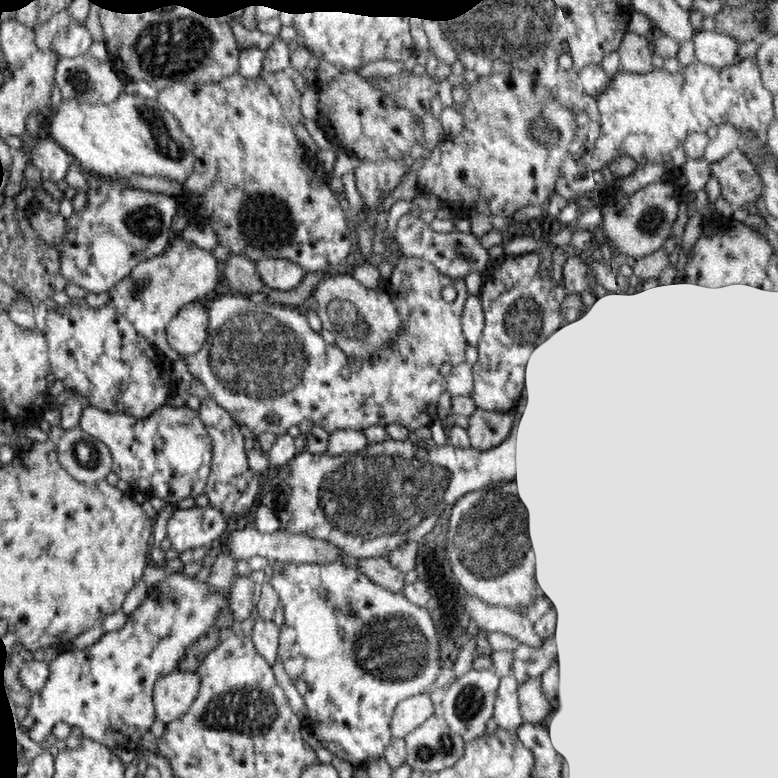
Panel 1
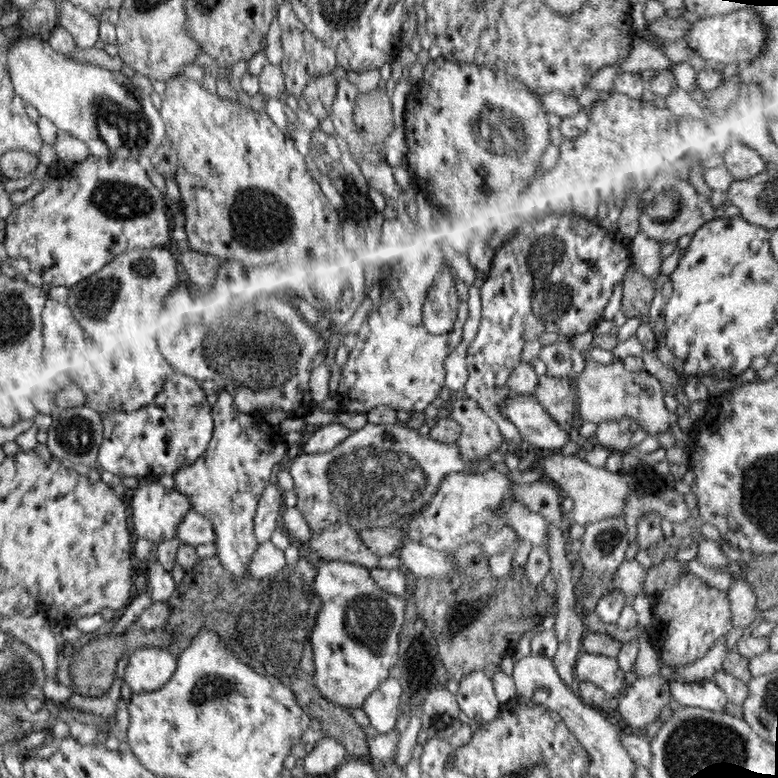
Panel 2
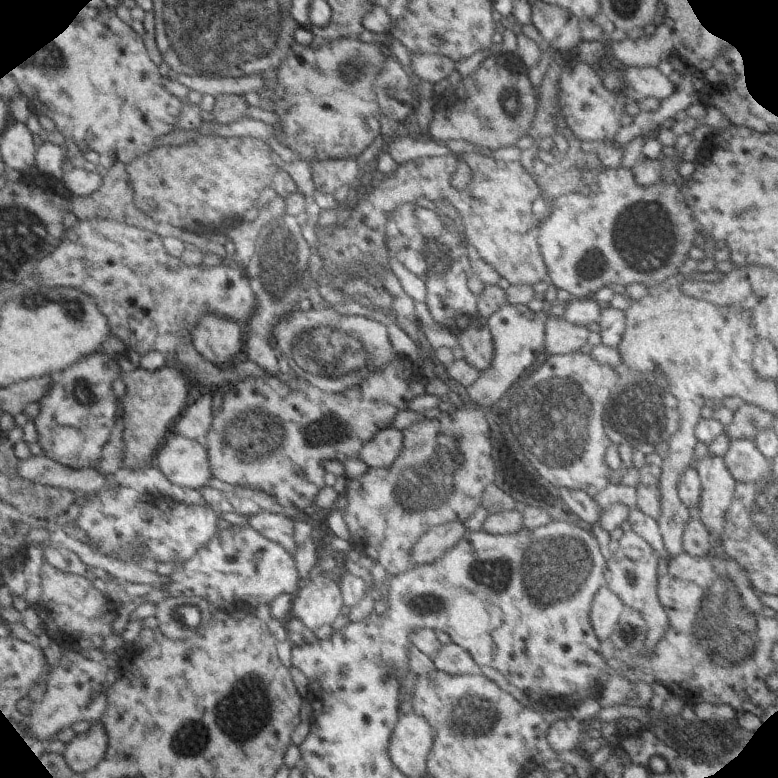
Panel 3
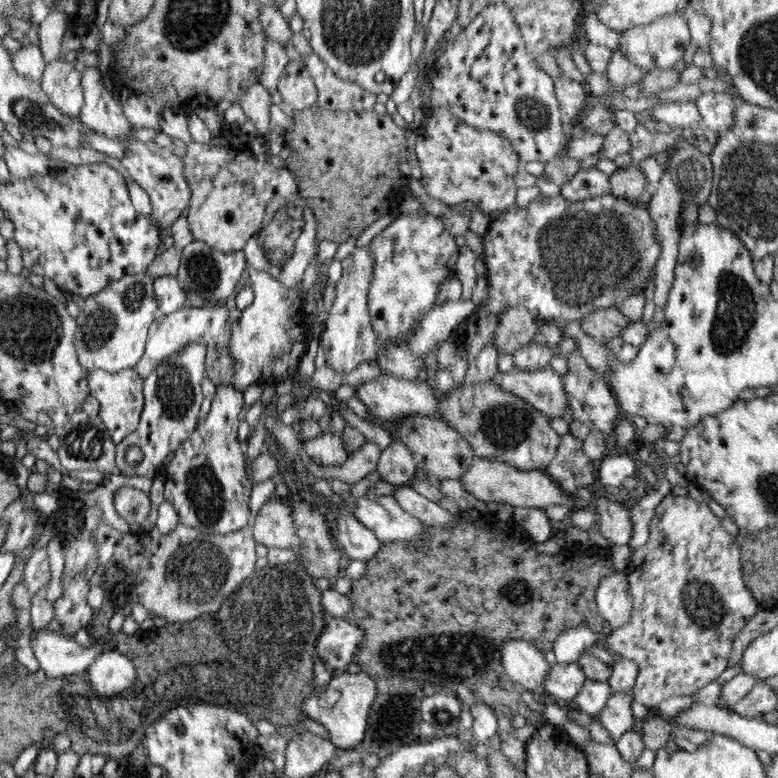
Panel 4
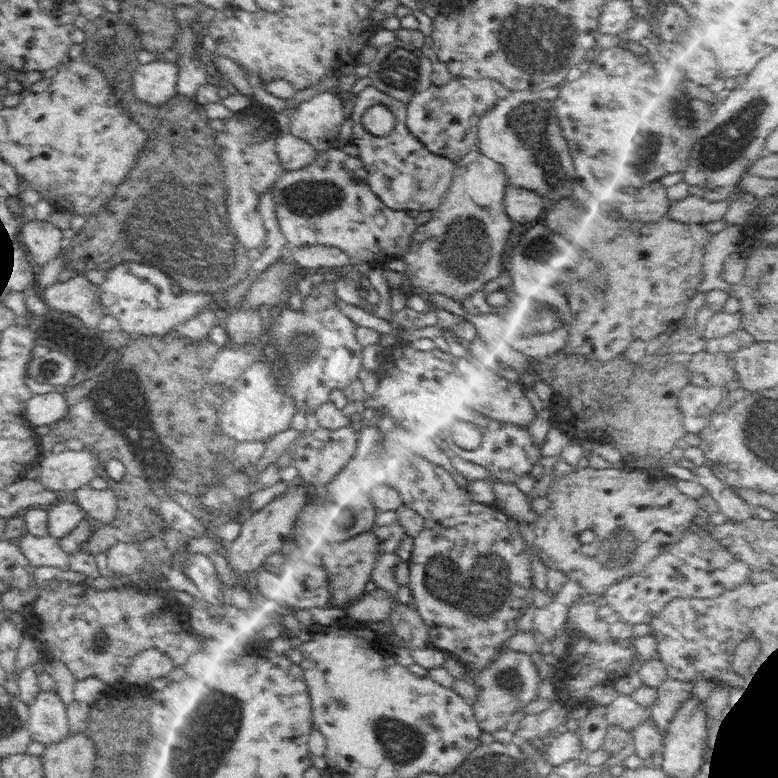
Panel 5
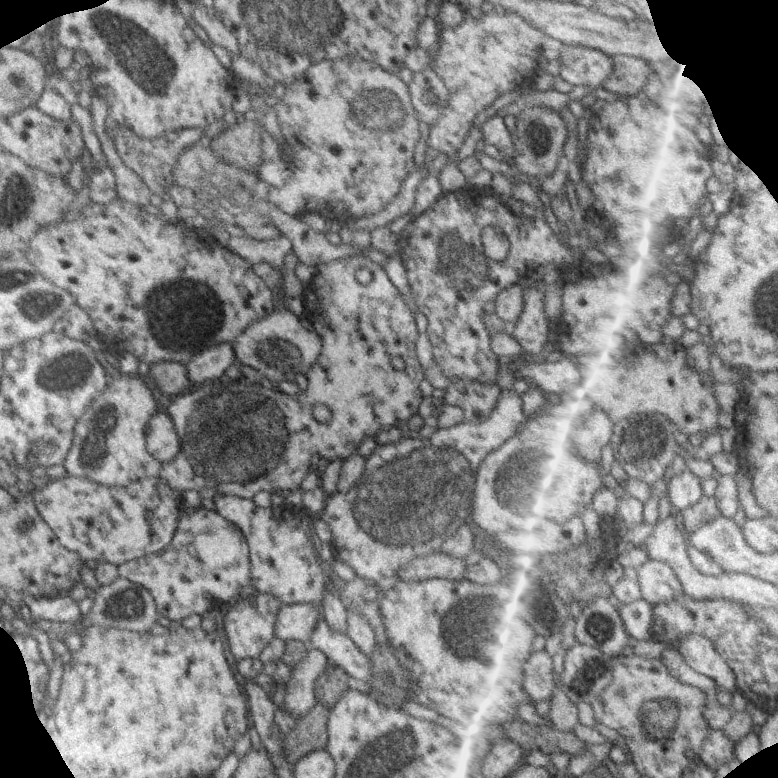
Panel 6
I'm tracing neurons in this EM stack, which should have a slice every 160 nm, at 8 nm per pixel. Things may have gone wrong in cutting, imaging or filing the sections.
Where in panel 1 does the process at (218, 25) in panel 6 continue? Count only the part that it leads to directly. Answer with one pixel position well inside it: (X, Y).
(440, 44)

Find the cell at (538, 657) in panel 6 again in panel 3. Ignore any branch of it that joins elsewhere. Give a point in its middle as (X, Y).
(607, 608)

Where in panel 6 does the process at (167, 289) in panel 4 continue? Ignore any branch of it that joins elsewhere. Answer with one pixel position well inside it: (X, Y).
(163, 438)

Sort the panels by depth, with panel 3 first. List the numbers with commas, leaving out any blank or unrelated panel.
3, 1, 6, 2, 5, 4

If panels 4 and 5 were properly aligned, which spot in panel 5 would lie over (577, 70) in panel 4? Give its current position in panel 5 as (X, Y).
(652, 643)

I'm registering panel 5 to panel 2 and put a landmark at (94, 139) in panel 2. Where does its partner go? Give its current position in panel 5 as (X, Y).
(702, 138)

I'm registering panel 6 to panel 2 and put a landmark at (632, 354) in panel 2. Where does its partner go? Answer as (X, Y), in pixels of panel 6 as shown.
(583, 275)

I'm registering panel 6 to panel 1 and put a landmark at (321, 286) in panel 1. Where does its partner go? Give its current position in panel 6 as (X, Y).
(262, 341)

